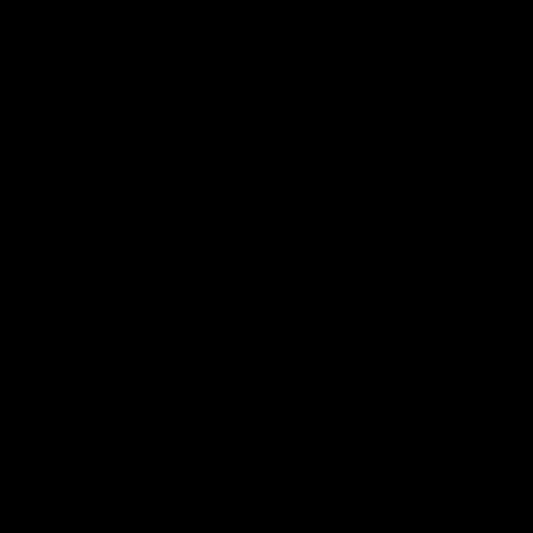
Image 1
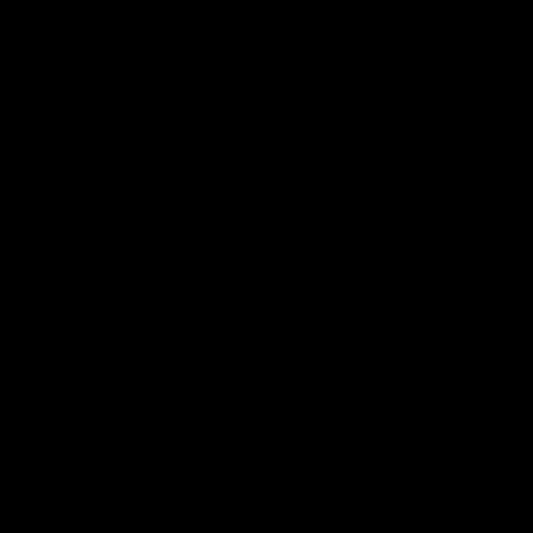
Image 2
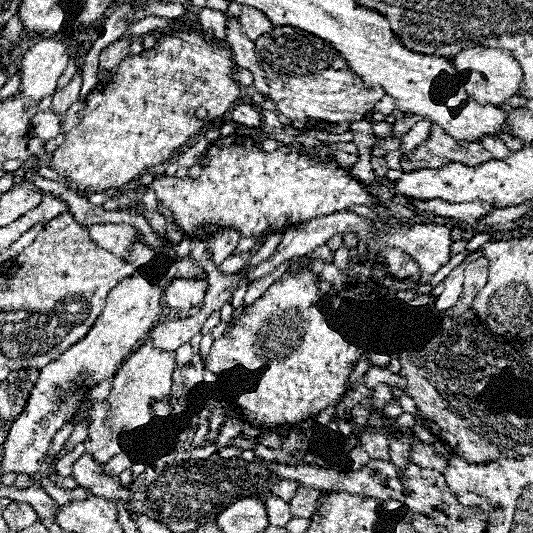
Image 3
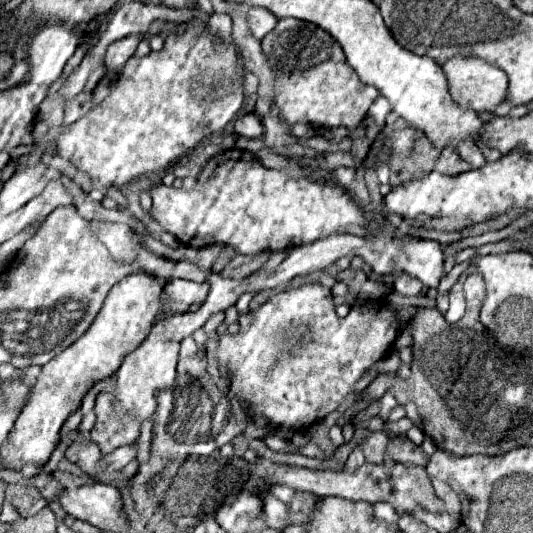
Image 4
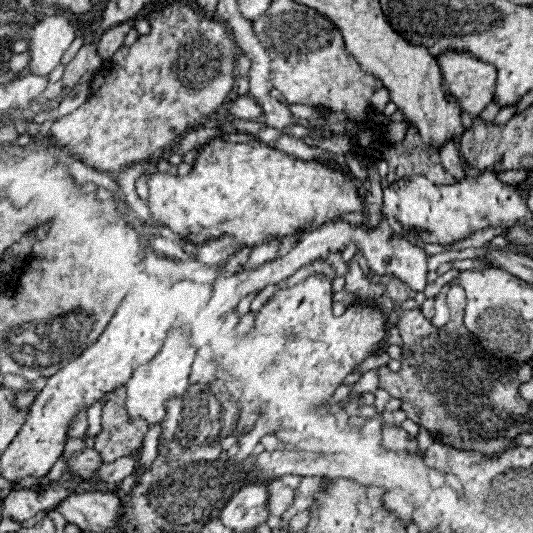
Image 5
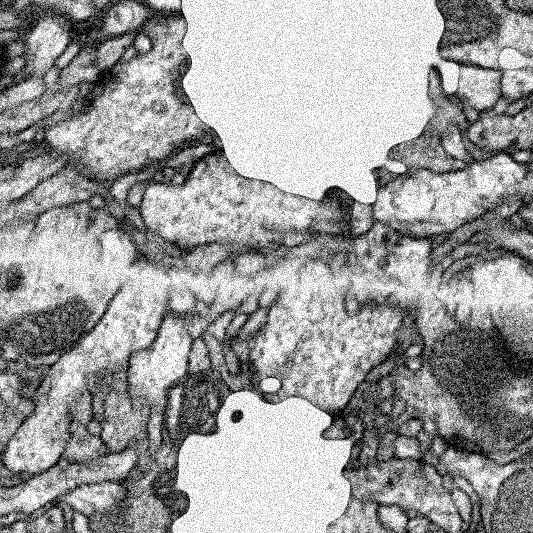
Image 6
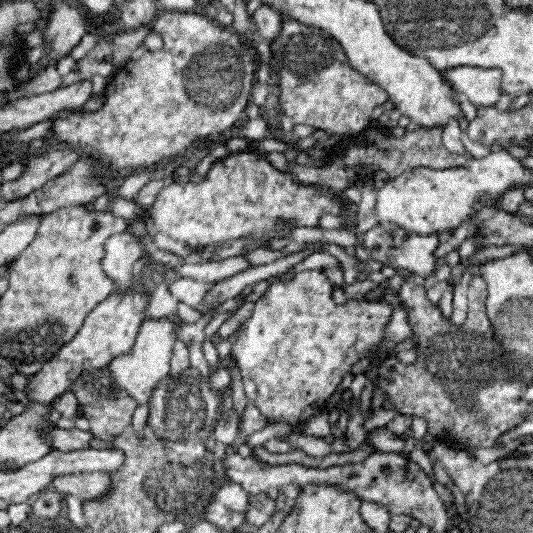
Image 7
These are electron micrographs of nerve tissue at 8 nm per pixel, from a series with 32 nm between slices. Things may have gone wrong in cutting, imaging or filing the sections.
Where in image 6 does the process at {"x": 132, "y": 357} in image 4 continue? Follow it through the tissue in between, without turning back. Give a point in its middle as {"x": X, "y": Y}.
{"x": 151, "y": 372}

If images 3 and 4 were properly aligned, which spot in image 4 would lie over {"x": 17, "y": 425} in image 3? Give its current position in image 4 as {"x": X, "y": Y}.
{"x": 23, "y": 416}

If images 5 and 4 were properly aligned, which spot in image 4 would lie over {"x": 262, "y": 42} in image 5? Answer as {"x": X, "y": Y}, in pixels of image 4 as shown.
{"x": 270, "y": 60}

